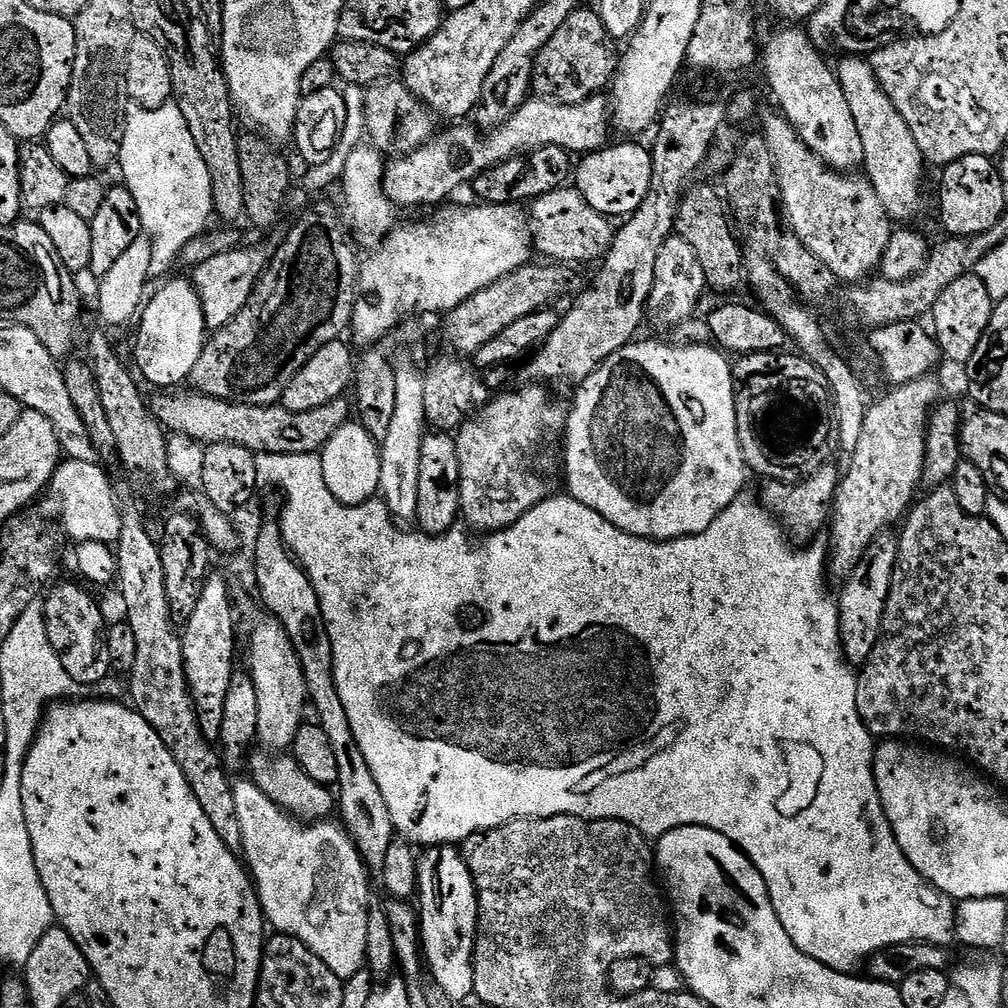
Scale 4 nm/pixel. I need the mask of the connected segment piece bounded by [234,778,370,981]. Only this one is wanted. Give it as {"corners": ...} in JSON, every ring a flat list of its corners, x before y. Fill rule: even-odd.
{"corners":[[245,778,234,788,234,806,240,827,240,848,246,867,256,885,264,919,276,927,277,933,298,938,338,979,347,981,366,968,368,930,368,875,369,869,353,844,347,831,339,823,321,822,301,826,280,808,251,779]]}

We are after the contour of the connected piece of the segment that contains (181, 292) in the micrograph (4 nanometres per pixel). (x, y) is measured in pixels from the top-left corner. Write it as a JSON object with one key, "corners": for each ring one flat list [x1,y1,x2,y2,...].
{"corners":[[172,280,164,284,156,293,151,293,150,299,143,305,142,315,139,317,140,329,136,332,136,364,140,372,152,384,157,384,162,390,172,390,175,384,180,384,191,377,194,366,202,354,206,343,206,317,200,301,200,295,196,293,195,283,188,280]]}

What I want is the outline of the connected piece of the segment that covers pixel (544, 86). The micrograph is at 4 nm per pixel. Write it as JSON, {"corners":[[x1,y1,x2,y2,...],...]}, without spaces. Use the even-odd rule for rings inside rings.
{"corners":[[587,6,577,8,570,14,570,18,566,18,566,22,558,26,558,34,554,34,554,38,550,38,550,42,546,42,546,46,542,46,542,50,534,57,536,73,531,73,530,76,531,91,537,97,555,98,565,104,578,104,587,100,589,96,599,93,604,83,607,85,615,77,618,67,618,51,616,52,615,47,617,48,617,45,606,26,602,26,599,11,592,9,591,12]]}

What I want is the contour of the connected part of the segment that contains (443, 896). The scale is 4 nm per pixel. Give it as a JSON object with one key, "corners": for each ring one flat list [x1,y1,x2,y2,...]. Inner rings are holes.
{"corners":[[432,846,418,860,418,915,422,956,426,968,432,971,436,984,448,996,464,996,470,992,470,969,476,955,476,930,480,922,480,897,476,895,476,882,470,874,461,849,456,846]]}

